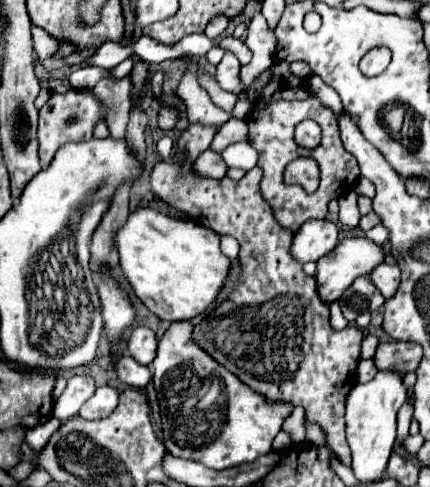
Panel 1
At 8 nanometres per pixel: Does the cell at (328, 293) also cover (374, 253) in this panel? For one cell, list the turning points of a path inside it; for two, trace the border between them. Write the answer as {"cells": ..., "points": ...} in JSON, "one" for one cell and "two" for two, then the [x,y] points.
{"cells":"one","points":[[340,272]]}

